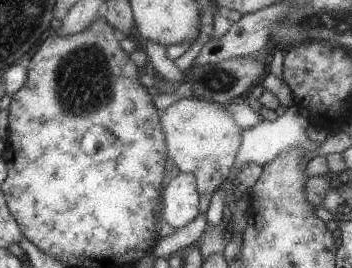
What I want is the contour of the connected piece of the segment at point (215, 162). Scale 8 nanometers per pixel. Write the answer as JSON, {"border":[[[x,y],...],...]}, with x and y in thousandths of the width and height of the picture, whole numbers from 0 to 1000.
{"border":[[[540,362],[497,381],[463,414],[463,466],[472,470],[491,619],[514,646],[560,657],[565,716],[577,724],[599,724],[634,694],[653,664],[693,500],[665,425],[631,388]]]}

